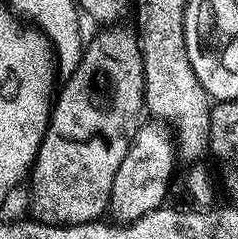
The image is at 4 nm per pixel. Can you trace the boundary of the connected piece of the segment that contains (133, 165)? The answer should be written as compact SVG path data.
M154 118L148 121L148 124L143 122L136 127L125 159L121 166L117 166L117 174L113 178L109 212L119 222L130 222L164 207L166 200L163 199L171 188L171 175L175 172L177 157L177 137L170 124Z

